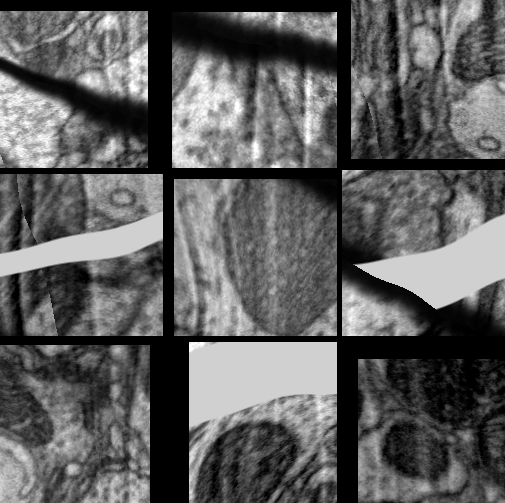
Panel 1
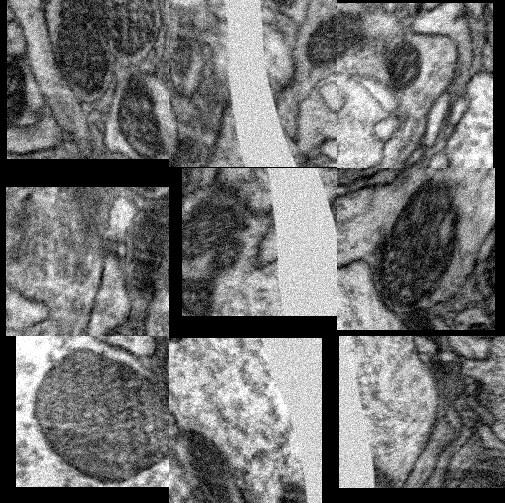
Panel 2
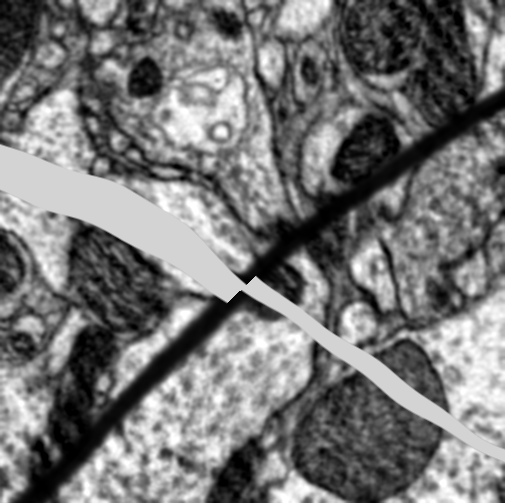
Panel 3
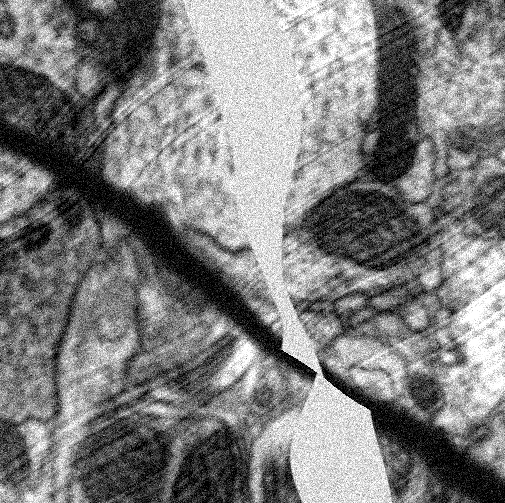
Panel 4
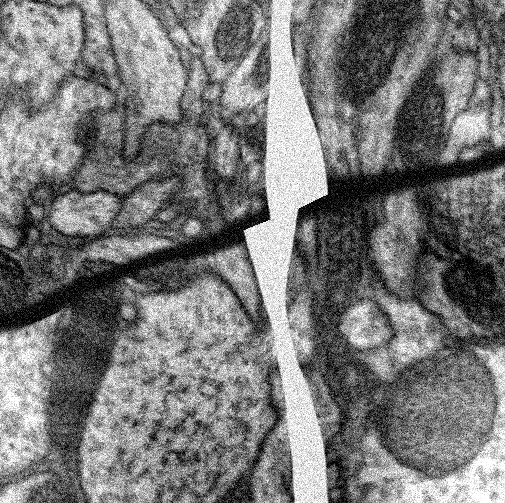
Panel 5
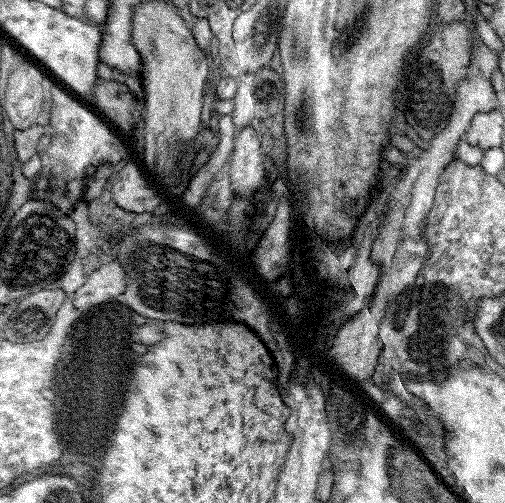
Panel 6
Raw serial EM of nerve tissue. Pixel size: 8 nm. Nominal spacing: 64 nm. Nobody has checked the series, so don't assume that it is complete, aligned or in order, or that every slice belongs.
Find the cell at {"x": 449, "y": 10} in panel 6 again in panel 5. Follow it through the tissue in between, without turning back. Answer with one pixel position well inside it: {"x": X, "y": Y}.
{"x": 466, "y": 41}

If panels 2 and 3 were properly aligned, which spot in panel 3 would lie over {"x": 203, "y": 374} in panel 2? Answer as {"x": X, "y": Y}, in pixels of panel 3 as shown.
{"x": 239, "y": 354}

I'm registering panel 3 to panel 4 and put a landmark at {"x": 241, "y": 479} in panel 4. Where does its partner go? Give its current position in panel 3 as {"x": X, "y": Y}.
{"x": 344, "y": 7}

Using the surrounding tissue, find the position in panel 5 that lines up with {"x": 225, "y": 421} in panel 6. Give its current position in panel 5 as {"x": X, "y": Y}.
{"x": 194, "y": 390}

